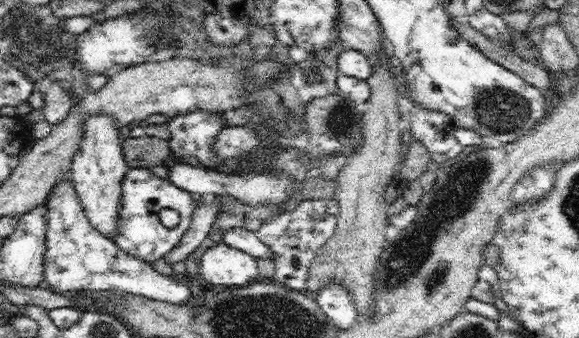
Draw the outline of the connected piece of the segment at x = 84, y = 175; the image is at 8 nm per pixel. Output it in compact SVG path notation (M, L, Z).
M93 114L83 122L84 136L71 162L72 186L76 190L85 216L93 228L103 236L113 239L117 236L117 220L121 210L121 180L127 174L123 141L120 127L104 114Z

